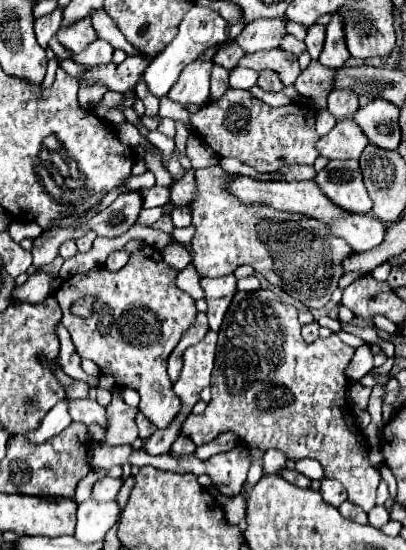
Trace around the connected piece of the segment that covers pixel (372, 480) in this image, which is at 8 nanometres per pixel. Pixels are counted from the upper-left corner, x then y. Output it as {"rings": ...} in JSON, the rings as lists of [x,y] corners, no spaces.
{"rings":[[[237,291],[229,313],[225,313],[223,325],[217,339],[217,357],[215,369],[211,375],[211,401],[201,415],[189,415],[183,423],[181,433],[189,435],[195,445],[209,443],[223,431],[237,433],[243,445],[257,445],[267,451],[271,447],[283,451],[289,459],[313,457],[323,469],[325,477],[337,479],[343,483],[349,501],[363,507],[369,513],[375,507],[375,491],[381,481],[379,471],[371,467],[367,459],[367,439],[361,429],[355,427],[351,407],[347,405],[347,377],[345,369],[355,353],[353,347],[345,345],[337,335],[321,339],[321,343],[305,343],[301,337],[301,325],[297,313],[287,313],[281,309],[279,301],[269,295],[269,291],[259,291],[263,299],[249,299],[251,293]]]}

